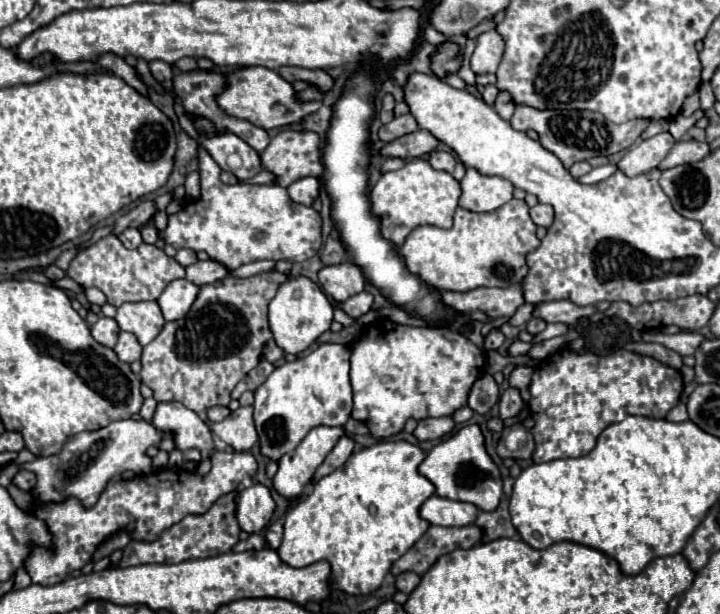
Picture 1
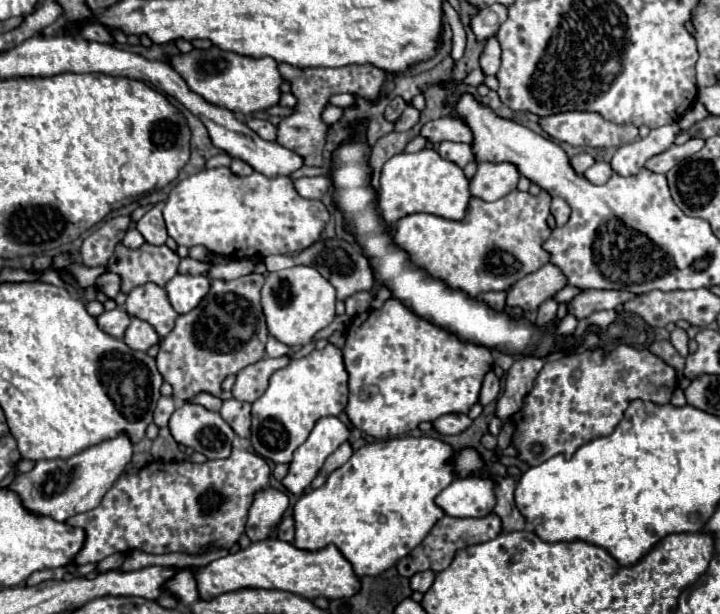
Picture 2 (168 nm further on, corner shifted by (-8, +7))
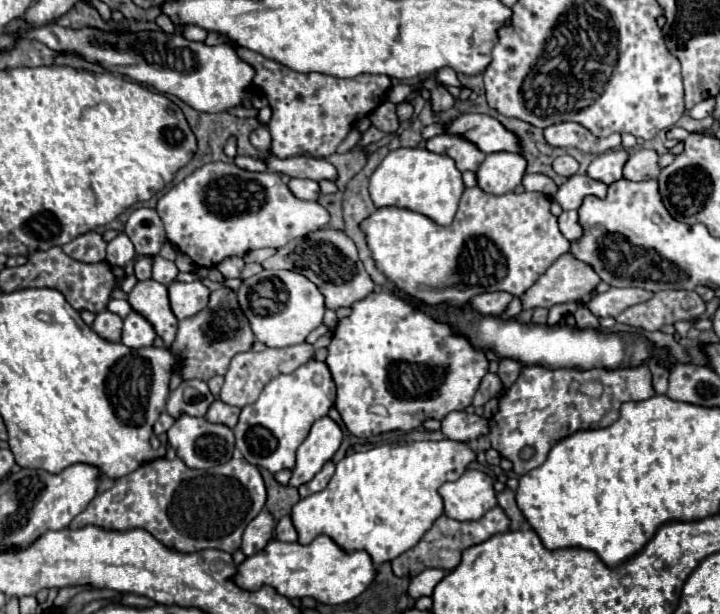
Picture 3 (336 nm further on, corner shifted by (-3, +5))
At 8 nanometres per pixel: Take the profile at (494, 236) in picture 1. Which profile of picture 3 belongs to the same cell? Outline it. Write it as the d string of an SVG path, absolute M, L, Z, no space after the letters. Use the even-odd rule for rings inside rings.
M472 187L464 191L458 213L448 227L410 209L382 207L362 223L362 229L366 231L366 241L376 267L396 287L428 305L464 305L472 297L488 291L506 291L518 297L538 279L538 275L542 275L542 271L546 271L546 267L550 267L550 263L554 263L554 259L570 249L570 241L558 231L556 217L550 213L550 197L544 193L490 195L480 187Z

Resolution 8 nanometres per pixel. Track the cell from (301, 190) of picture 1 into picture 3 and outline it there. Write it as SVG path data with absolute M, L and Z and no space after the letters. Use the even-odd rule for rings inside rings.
M290 179L288 189L302 201L316 201L320 195L320 187L312 179Z

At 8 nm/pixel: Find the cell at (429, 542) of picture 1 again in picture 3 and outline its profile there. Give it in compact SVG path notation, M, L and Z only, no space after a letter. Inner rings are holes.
M500 507L490 509L478 521L464 521L464 523L462 521L454 521L454 519L442 515L442 517L438 517L434 521L432 529L426 531L426 535L418 541L418 545L414 545L412 549L408 549L406 553L402 553L400 557L396 557L392 561L392 571L394 571L396 577L404 577L404 579L412 579L414 575L418 575L418 573L422 573L424 569L430 569L430 567L452 571L460 563L460 555L462 555L462 551L466 547L478 545L478 543L490 539L496 533L508 531L508 525L510 525L510 519L506 517L506 513Z

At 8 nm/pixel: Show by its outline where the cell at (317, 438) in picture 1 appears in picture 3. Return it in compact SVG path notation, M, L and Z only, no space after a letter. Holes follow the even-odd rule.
M330 417L318 419L312 425L304 443L296 451L296 467L292 469L288 485L300 487L308 483L322 469L322 465L332 459L340 443L342 443L342 429Z

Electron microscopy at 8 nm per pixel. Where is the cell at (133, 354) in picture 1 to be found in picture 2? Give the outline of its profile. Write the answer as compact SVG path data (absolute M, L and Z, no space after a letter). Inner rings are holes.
M133 319L131 325L125 331L125 339L123 339L131 349L137 351L147 351L151 345L159 343L159 335L155 333L155 329L141 319Z

